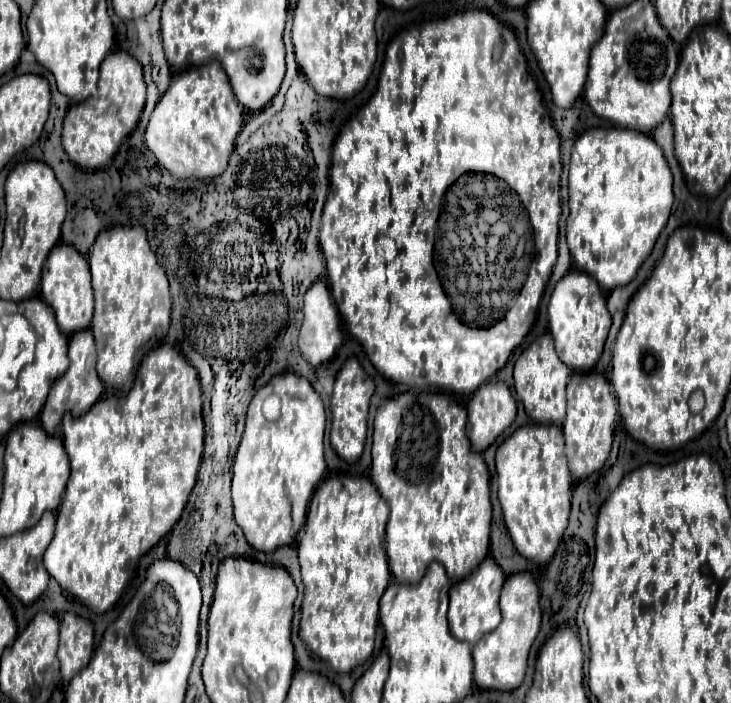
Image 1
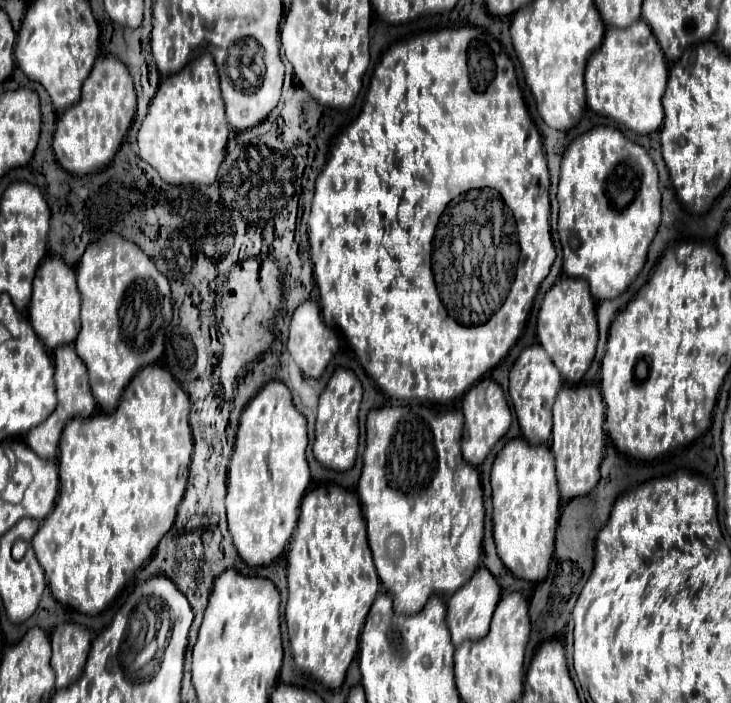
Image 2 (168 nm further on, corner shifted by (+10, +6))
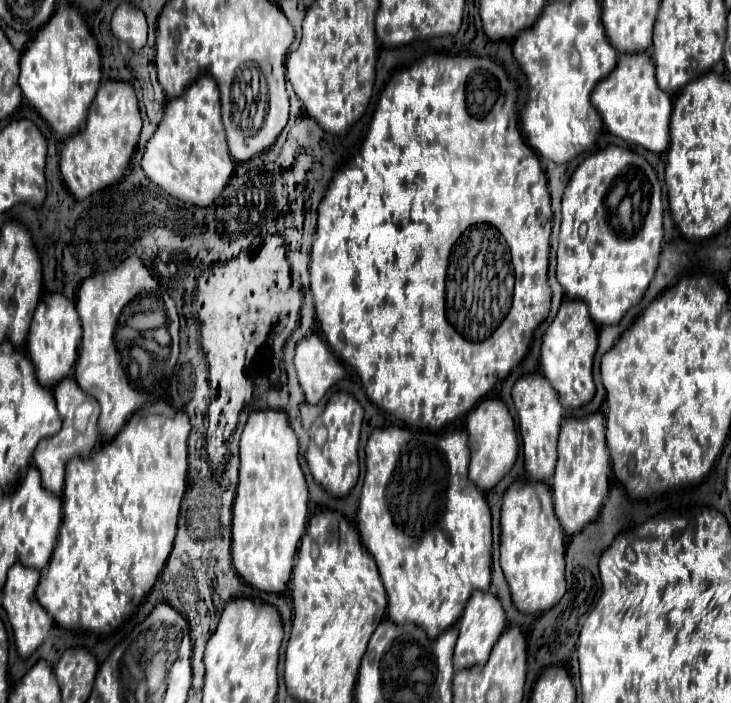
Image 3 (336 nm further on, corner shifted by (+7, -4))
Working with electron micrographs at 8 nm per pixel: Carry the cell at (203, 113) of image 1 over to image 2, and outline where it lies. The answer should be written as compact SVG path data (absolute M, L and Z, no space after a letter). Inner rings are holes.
M210 54L196 56L180 74L162 80L138 132L138 156L168 184L214 184L226 156L230 126L218 84L218 70Z

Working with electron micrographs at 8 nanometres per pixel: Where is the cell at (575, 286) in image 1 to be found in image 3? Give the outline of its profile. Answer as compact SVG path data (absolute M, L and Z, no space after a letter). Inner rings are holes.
M563 300L555 320L543 334L541 344L541 372L561 396L565 408L579 408L595 394L593 384L593 356L597 350L597 330L589 320L589 310L583 300Z

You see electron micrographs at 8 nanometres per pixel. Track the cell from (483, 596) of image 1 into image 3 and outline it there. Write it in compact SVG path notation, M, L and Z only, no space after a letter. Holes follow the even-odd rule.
M473 592L473 596L469 598L469 604L465 606L465 612L459 620L459 638L455 644L455 654L453 654L453 662L455 668L469 668L469 666L483 666L489 658L491 646L495 644L495 640L501 636L501 632L505 630L505 610L499 602L497 596L493 596L491 592Z

